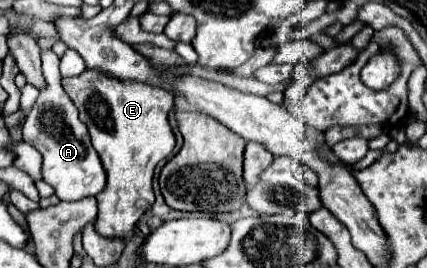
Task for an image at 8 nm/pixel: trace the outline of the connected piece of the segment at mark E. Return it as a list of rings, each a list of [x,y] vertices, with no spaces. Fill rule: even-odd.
[[[87,68],[79,76],[63,78],[63,88],[69,92],[71,100],[79,108],[81,120],[87,124],[93,146],[99,152],[103,168],[107,172],[107,184],[105,184],[103,192],[99,192],[95,196],[97,202],[99,202],[99,214],[97,214],[97,220],[95,220],[97,232],[103,234],[103,236],[131,238],[137,220],[155,202],[153,170],[175,148],[175,134],[169,126],[169,112],[175,106],[177,94],[173,94],[171,90],[165,90],[161,86],[151,86],[151,84],[145,84],[145,82],[135,82],[135,80],[123,82],[123,80],[117,80],[109,74],[105,74],[105,72],[91,70],[91,68]]]

